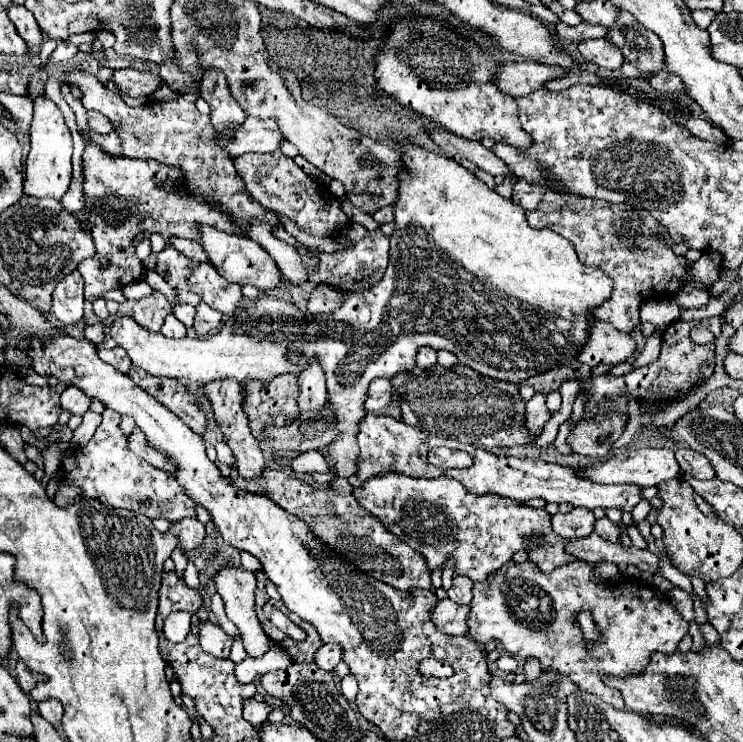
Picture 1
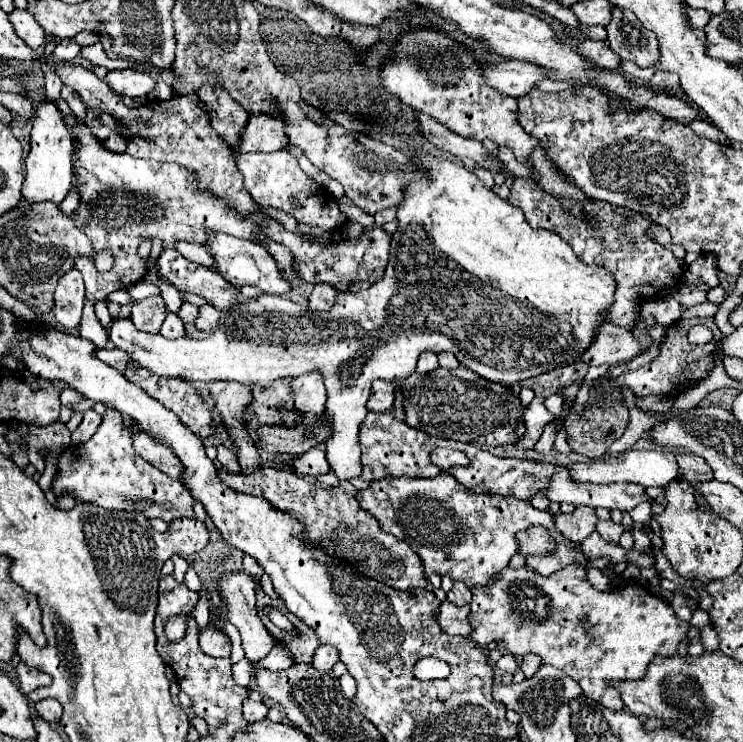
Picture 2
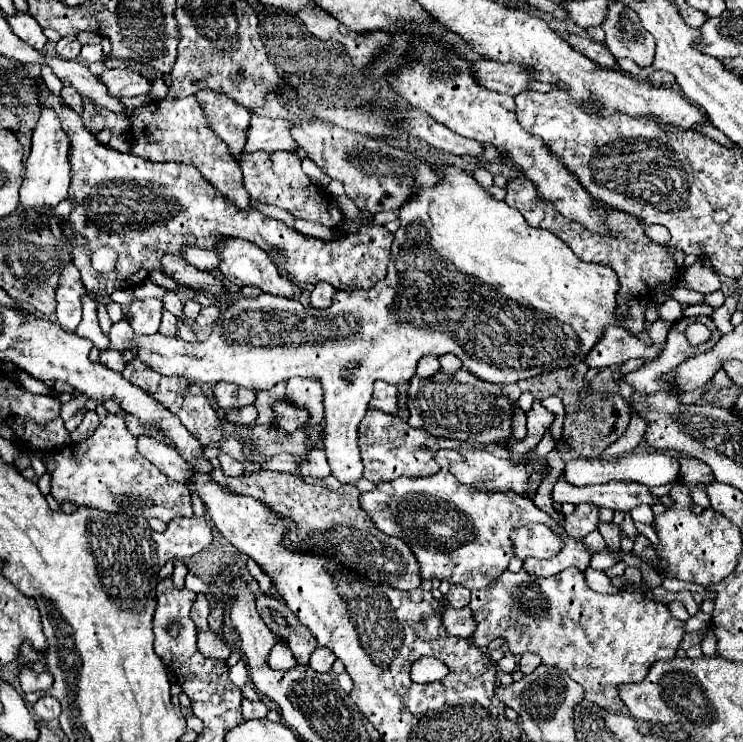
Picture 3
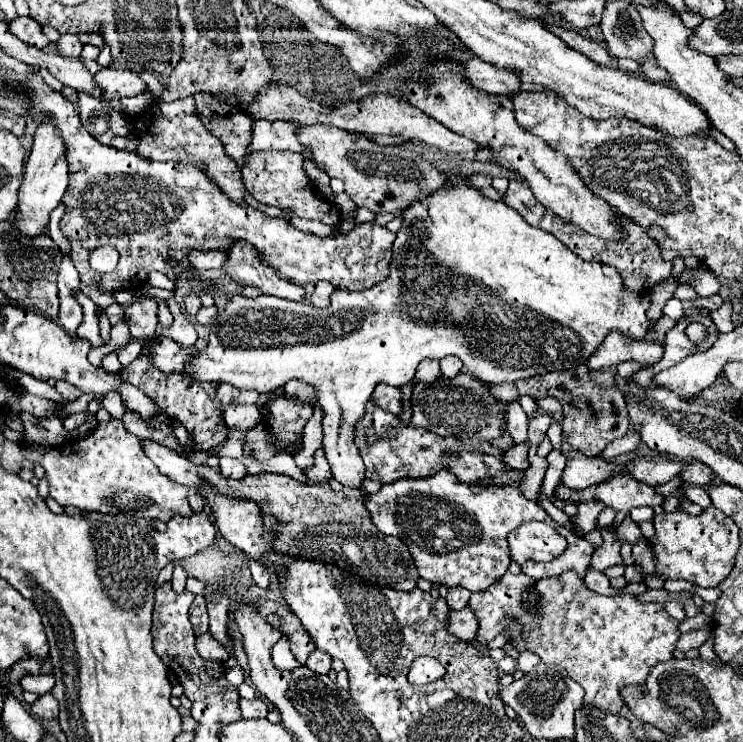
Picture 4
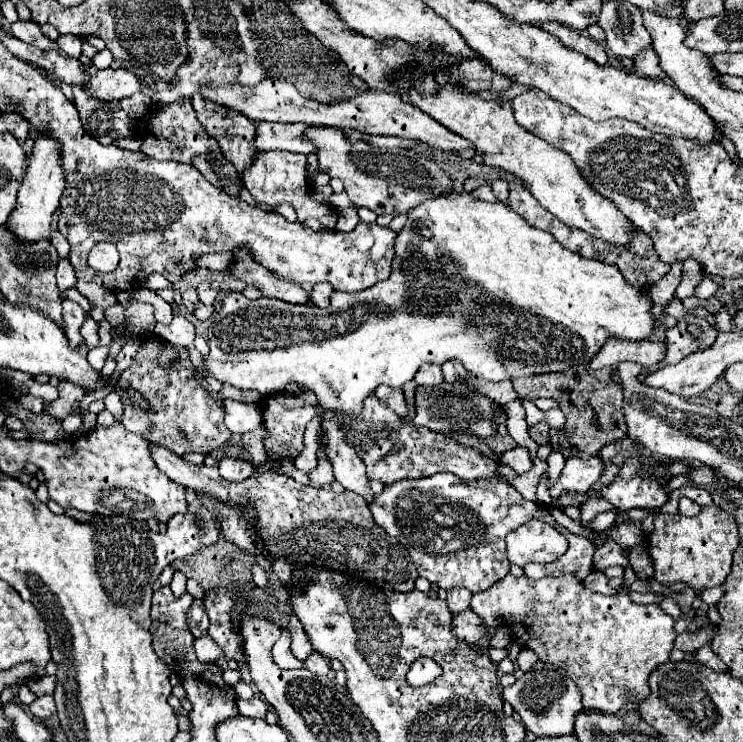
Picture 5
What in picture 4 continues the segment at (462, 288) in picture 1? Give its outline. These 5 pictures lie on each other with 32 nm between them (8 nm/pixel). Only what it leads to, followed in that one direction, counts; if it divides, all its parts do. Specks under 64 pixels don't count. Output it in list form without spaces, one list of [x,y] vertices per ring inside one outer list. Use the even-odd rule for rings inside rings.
[[[454,174],[452,180],[448,180],[440,190],[430,192],[426,198],[410,204],[406,210],[402,210],[402,228],[396,232],[396,240],[392,246],[392,262],[390,262],[390,276],[384,282],[374,284],[370,290],[364,292],[334,292],[334,300],[330,304],[330,308],[314,308],[312,304],[306,302],[292,302],[292,300],[284,300],[284,298],[276,298],[276,296],[258,296],[258,298],[246,298],[246,296],[232,296],[226,302],[226,308],[220,312],[220,316],[216,316],[216,320],[212,322],[212,330],[208,336],[208,344],[204,350],[198,350],[194,346],[194,350],[198,352],[198,356],[192,354],[190,346],[182,346],[166,336],[150,336],[142,340],[142,356],[148,356],[152,360],[152,364],[168,374],[168,372],[178,372],[178,374],[186,374],[190,378],[194,378],[196,382],[228,382],[234,384],[238,388],[254,388],[258,392],[270,392],[276,386],[284,386],[288,380],[298,378],[304,380],[308,384],[314,384],[320,394],[320,406],[324,410],[324,452],[326,452],[326,460],[332,468],[332,476],[350,488],[360,488],[360,482],[364,480],[364,464],[360,460],[358,448],[354,444],[354,426],[356,420],[362,418],[364,414],[364,406],[366,402],[372,398],[374,386],[378,382],[386,382],[392,386],[402,386],[408,384],[414,374],[416,368],[420,364],[420,360],[424,358],[434,358],[440,360],[448,354],[458,356],[464,364],[464,368],[476,376],[478,380],[490,382],[490,384],[502,384],[502,382],[516,382],[520,378],[530,378],[534,374],[546,374],[552,370],[564,370],[564,368],[572,368],[576,364],[584,364],[588,360],[588,356],[598,348],[598,344],[604,340],[608,330],[620,330],[622,334],[630,336],[630,338],[644,338],[644,334],[648,332],[648,318],[646,318],[646,310],[650,308],[650,296],[648,294],[636,294],[636,292],[628,292],[624,290],[624,284],[620,280],[620,274],[606,264],[598,264],[598,262],[584,262],[580,260],[568,246],[564,246],[556,236],[552,236],[546,230],[536,230],[532,228],[518,212],[514,212],[514,208],[506,206],[502,200],[494,202],[490,198],[486,198],[480,188],[472,186],[470,180],[466,176]],[[122,320],[122,322],[118,322],[116,326],[112,326],[108,350],[122,350],[130,340],[132,340],[132,332],[130,332],[126,320]],[[476,342],[482,342],[482,352],[478,352]]]

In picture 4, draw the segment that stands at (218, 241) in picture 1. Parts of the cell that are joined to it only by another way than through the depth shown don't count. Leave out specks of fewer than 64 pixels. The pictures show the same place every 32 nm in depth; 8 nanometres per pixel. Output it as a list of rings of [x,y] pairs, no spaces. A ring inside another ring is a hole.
[[[236,240],[232,248],[224,250],[226,262],[224,262],[224,272],[240,286],[256,286],[264,294],[278,296],[278,298],[288,298],[288,300],[302,300],[304,298],[304,288],[288,282],[286,278],[280,278],[278,272],[264,262],[260,252],[244,240]]]

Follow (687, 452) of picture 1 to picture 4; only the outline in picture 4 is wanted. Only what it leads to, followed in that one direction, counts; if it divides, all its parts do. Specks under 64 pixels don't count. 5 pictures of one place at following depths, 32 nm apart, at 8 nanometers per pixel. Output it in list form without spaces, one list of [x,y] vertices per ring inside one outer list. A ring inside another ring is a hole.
[[[690,460],[690,462],[682,462],[682,472],[680,472],[682,480],[686,486],[692,486],[692,484],[698,484],[698,486],[710,486],[714,482],[714,476],[712,476],[712,470],[698,462],[698,460]]]

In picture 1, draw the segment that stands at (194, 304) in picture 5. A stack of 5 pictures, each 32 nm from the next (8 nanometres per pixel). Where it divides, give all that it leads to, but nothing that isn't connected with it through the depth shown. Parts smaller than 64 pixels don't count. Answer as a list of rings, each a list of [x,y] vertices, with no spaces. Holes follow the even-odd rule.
[[[180,304],[180,306],[176,306],[174,308],[174,316],[186,326],[186,328],[192,328],[192,322],[194,322],[194,306],[190,306],[190,304]]]

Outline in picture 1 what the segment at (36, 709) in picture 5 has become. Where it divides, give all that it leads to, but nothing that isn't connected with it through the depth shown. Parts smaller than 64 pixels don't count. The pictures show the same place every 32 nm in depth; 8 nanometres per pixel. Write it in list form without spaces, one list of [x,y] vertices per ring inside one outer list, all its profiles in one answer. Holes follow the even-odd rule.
[[[44,700],[44,702],[40,702],[40,704],[38,704],[38,712],[40,712],[50,724],[54,724],[54,726],[58,726],[60,720],[62,720],[62,706],[60,706],[58,700]]]

